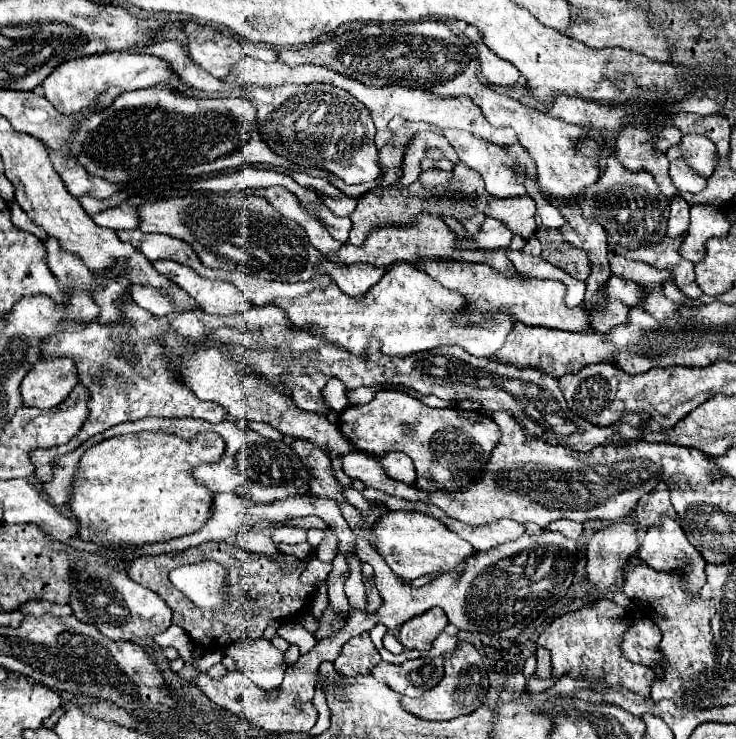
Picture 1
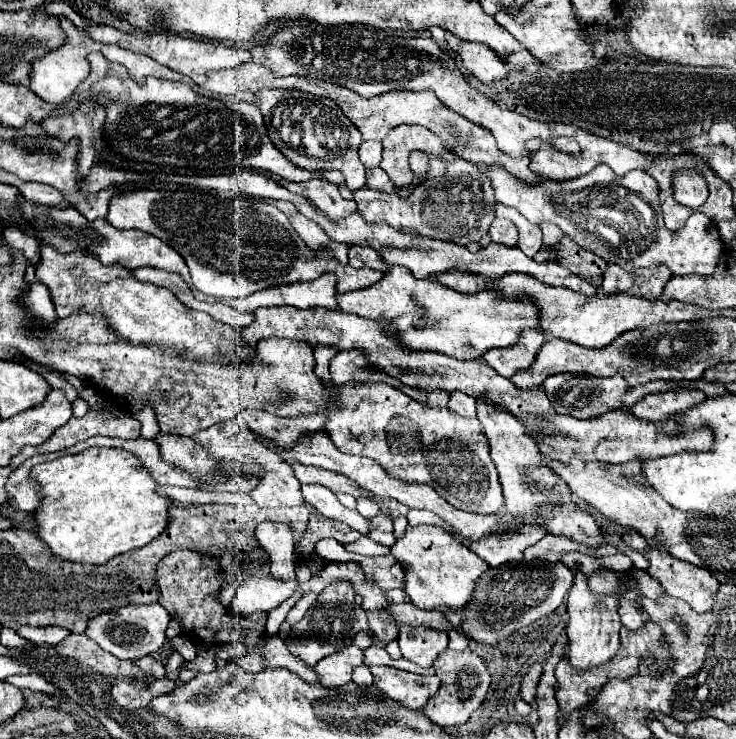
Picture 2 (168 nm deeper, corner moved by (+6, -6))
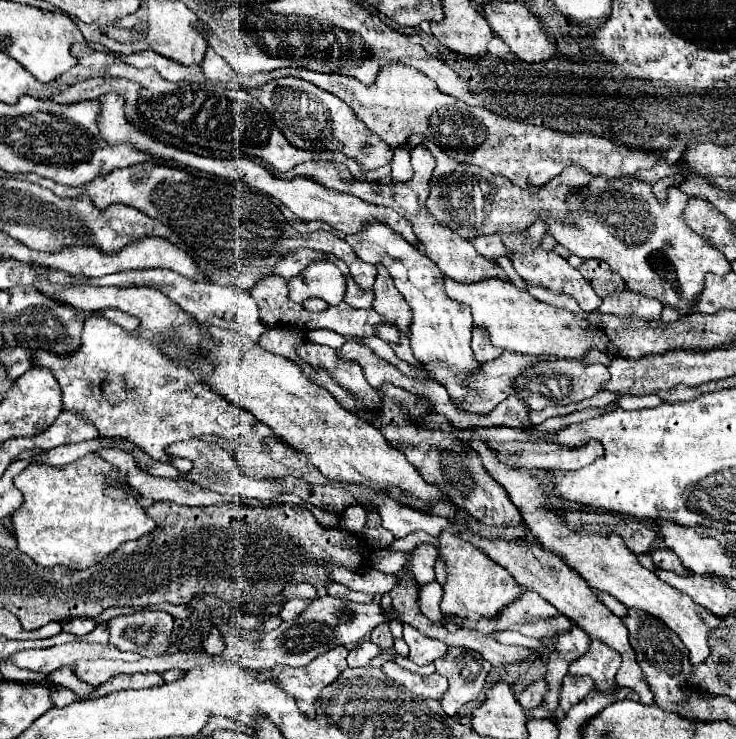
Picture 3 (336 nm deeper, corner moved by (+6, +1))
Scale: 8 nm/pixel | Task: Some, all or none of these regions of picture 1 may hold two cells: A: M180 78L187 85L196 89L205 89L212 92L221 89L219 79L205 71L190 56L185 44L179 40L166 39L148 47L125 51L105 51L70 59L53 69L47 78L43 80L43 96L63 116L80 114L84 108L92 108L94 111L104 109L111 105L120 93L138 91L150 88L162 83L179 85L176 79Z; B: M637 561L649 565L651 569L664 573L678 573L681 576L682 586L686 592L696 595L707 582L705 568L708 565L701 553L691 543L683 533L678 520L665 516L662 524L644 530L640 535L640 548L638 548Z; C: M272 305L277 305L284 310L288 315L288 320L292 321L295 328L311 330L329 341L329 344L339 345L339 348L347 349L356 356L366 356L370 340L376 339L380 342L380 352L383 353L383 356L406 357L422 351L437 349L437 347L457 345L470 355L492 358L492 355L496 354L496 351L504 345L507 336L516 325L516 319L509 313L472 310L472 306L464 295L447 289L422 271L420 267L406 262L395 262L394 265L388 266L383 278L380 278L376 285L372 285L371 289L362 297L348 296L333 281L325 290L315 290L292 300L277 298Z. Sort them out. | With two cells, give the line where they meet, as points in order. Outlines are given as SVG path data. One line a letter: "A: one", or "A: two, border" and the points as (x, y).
A: two, border (136, 50), (164, 59), (177, 77)
B: one
C: one

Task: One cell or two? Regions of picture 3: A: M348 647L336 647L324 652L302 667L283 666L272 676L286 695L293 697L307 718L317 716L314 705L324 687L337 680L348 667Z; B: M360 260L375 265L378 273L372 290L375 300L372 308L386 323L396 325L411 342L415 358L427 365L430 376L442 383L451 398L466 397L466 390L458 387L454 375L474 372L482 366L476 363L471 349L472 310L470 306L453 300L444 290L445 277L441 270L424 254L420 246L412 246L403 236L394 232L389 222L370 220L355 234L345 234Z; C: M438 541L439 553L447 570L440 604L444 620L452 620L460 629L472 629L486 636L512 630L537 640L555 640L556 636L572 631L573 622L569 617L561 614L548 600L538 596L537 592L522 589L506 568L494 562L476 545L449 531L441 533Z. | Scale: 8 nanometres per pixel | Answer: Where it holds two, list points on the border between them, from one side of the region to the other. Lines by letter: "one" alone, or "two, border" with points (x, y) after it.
A: one
B: two, border (376, 266), (380, 264), (388, 272), (394, 287), (408, 305), (411, 315), (409, 339)
C: two, border (525, 590), (497, 618), (482, 618), (474, 621), (462, 618), (459, 615), (444, 615)

